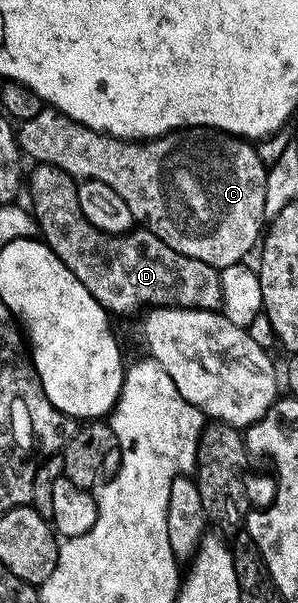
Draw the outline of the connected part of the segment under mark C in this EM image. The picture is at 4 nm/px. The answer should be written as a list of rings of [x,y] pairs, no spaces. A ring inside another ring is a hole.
[[[44,109],[41,113],[37,113],[37,117],[33,117],[21,124],[17,131],[17,138],[19,150],[28,160],[31,158],[31,161],[35,163],[53,165],[57,169],[69,173],[71,178],[76,181],[92,179],[93,181],[104,182],[105,185],[109,185],[109,189],[113,189],[113,193],[117,193],[117,197],[125,200],[125,205],[129,205],[129,213],[133,213],[135,222],[140,228],[154,233],[161,241],[165,241],[165,245],[169,245],[169,249],[173,249],[185,257],[193,257],[197,261],[205,261],[210,267],[222,269],[234,263],[244,262],[247,259],[246,255],[251,250],[253,250],[252,252],[256,250],[257,244],[264,234],[265,220],[268,218],[265,213],[265,181],[267,180],[268,164],[266,162],[263,163],[258,149],[255,148],[258,146],[254,142],[241,139],[237,135],[228,135],[225,131],[212,131],[206,127],[185,127],[182,131],[171,131],[167,135],[162,135],[160,139],[149,139],[146,141],[114,139],[111,135],[102,135],[99,131],[94,131],[77,121],[73,121],[70,117],[62,115],[57,110]]]

